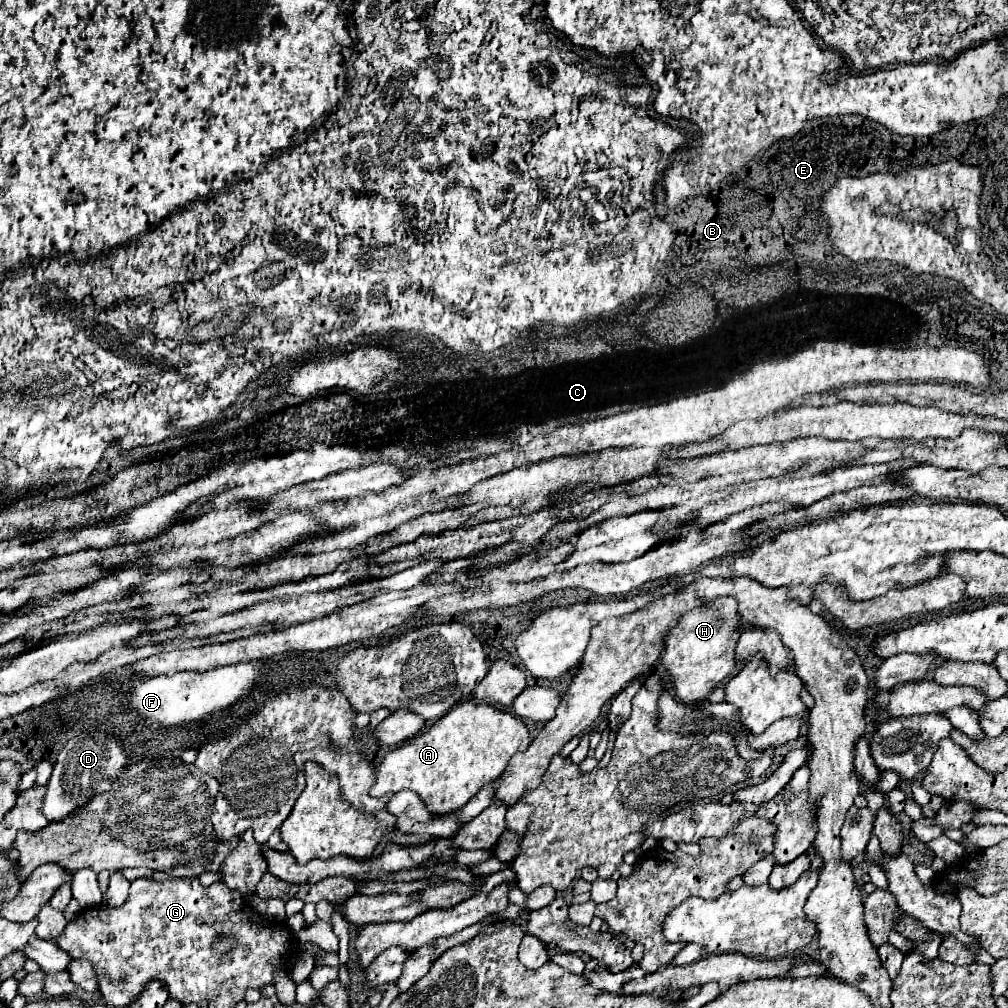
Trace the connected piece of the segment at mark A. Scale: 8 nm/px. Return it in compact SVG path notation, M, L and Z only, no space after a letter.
M460 703L454 709L450 709L442 719L438 719L428 731L416 735L412 741L398 745L394 751L390 751L384 761L378 767L378 775L374 785L370 787L372 797L384 797L386 793L396 793L410 789L414 791L428 807L430 813L450 813L456 809L462 809L486 783L492 783L498 779L508 765L510 757L514 753L526 751L530 745L530 731L524 721L518 717L512 717L512 713L504 713L494 709L486 703Z

